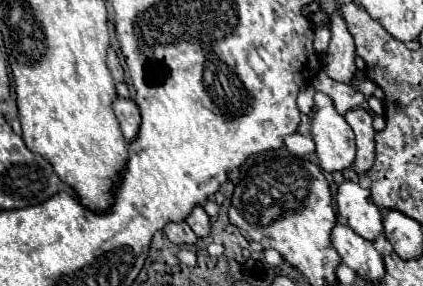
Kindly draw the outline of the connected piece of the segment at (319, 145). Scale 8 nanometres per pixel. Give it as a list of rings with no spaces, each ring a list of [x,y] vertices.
[[[314,94],[314,118],[310,134],[316,142],[318,164],[326,172],[336,172],[348,168],[356,158],[354,130],[334,108],[328,94]]]

